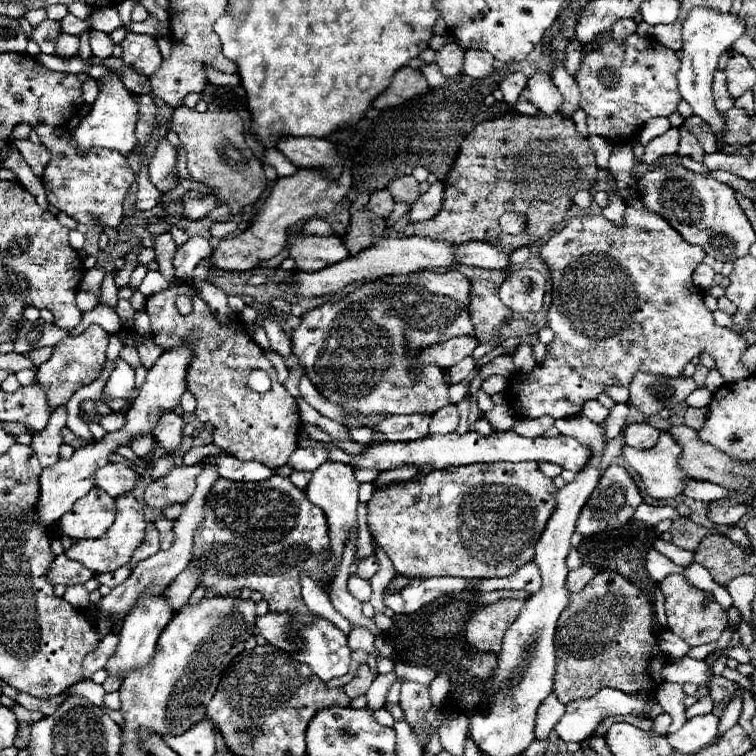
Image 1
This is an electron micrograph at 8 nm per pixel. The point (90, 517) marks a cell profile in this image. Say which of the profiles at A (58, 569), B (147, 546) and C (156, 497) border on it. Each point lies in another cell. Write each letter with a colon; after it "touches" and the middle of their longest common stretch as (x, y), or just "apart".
A: apart
B: apart
C: apart

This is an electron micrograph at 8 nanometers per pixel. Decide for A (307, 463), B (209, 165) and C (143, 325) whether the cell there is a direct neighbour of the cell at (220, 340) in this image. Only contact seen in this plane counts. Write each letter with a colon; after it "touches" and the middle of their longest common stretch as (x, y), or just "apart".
A: touches (292, 453)
B: apart
C: touches (149, 320)

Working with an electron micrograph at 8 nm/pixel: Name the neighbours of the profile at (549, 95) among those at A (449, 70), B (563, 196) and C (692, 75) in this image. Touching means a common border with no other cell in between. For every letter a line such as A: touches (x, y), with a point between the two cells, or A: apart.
A: apart
B: touches (534, 115)
C: apart

